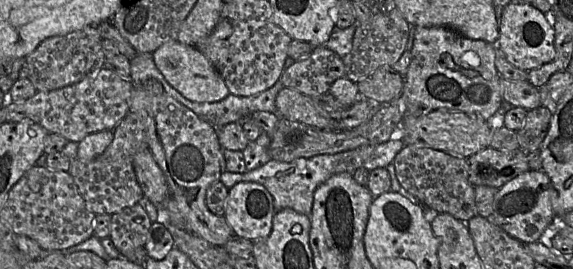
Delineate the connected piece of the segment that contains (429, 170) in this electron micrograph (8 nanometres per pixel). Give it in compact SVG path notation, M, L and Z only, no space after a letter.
M405 145L393 161L396 177L404 192L434 213L447 213L467 224L477 216L475 187L469 182L468 160L427 146Z

